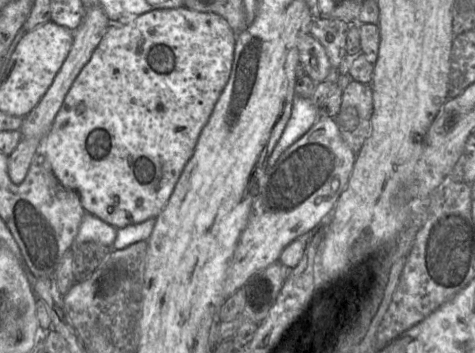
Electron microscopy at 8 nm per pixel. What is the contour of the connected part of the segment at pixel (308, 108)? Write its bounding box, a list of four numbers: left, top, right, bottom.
[267,95,319,165]

